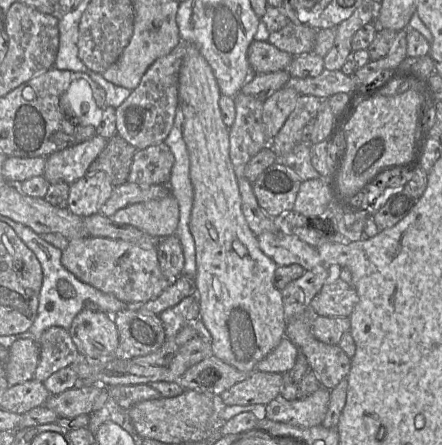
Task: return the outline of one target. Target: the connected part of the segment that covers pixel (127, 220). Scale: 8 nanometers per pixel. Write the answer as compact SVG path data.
M173 195L131 204L111 217L119 224L134 226L153 238L175 234L179 222L179 204Z

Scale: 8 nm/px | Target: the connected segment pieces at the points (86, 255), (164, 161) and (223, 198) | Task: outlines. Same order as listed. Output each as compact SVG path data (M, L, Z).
M102 237L69 240L68 246L62 250L61 263L82 282L114 295L128 306L141 305L156 298L174 281L168 280L161 272L155 244L137 244L121 239Z
M165 142L137 149L127 182L139 185L168 184L175 158Z
M187 44L179 72L178 104L184 116L183 139L189 153L189 173L194 190L189 229L195 243L195 284L200 319L211 334L212 354L241 371L253 372L257 363L285 336L286 321L281 290L273 284L278 265L260 249L257 235L250 229L242 211L239 185L229 155L229 128L223 122L219 107L220 96L211 66L194 45Z

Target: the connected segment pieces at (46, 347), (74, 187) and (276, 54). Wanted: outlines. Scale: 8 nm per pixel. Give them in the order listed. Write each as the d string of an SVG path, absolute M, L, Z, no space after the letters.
M52 326L37 341L40 351L34 379L43 382L60 369L71 366L80 353L67 329Z
M104 171L88 173L69 185L67 208L75 215L86 217L100 213L114 186Z
M261 33L249 45L247 58L253 74L264 74L287 70L294 56L269 43Z

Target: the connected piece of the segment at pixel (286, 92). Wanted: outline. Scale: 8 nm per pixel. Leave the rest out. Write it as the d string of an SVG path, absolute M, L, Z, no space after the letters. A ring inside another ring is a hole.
M284 86L263 102L262 120L269 140L276 136L294 110L299 95L293 88Z

